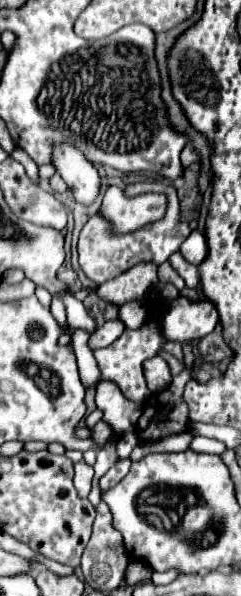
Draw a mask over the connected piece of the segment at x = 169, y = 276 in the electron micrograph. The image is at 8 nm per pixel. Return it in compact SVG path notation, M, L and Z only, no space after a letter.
M166 261L158 267L158 278L161 283L172 283L181 291L185 287L185 282L177 271Z

